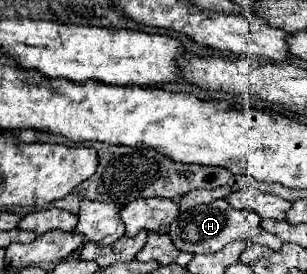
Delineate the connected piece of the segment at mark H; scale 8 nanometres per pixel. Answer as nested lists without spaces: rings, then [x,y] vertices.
[[[215,200],[211,204],[195,206],[195,208],[189,208],[187,212],[181,212],[173,220],[169,236],[179,250],[189,252],[189,254],[219,252],[225,244],[229,244],[233,240],[247,240],[247,242],[255,242],[255,244],[261,244],[267,248],[279,248],[283,244],[275,234],[269,234],[261,228],[261,218],[255,212],[235,210],[227,204],[227,200]]]

